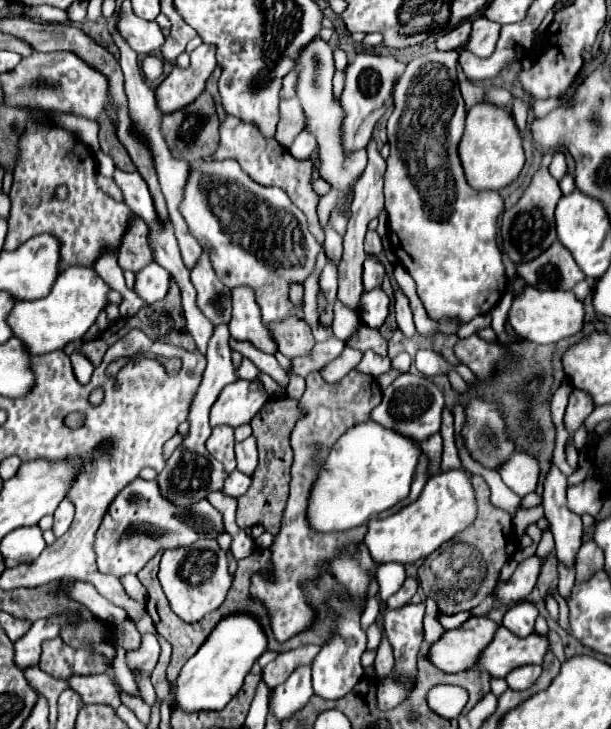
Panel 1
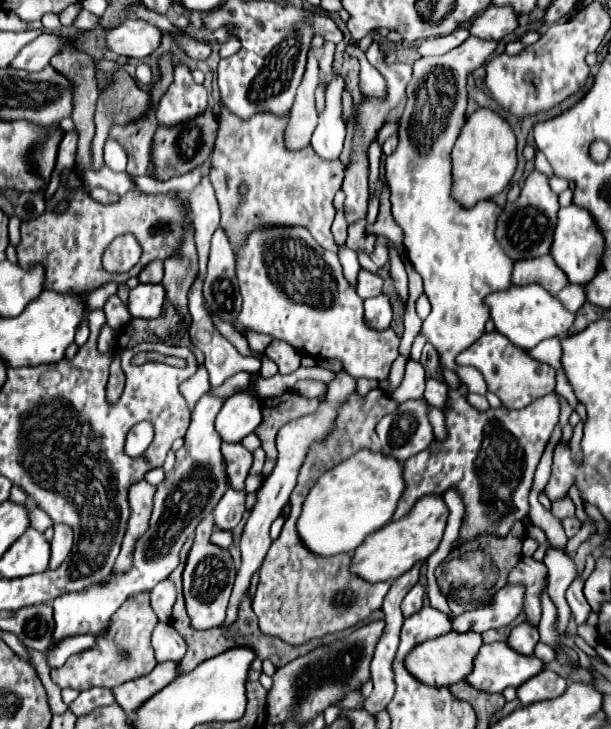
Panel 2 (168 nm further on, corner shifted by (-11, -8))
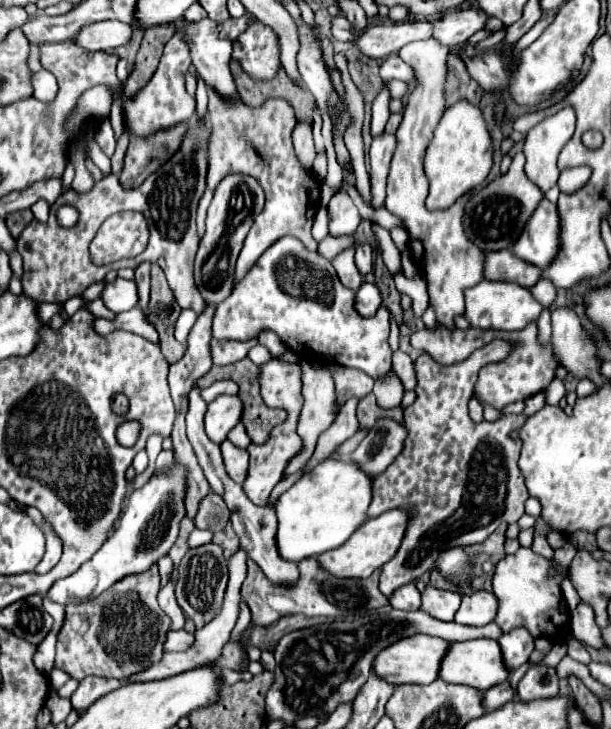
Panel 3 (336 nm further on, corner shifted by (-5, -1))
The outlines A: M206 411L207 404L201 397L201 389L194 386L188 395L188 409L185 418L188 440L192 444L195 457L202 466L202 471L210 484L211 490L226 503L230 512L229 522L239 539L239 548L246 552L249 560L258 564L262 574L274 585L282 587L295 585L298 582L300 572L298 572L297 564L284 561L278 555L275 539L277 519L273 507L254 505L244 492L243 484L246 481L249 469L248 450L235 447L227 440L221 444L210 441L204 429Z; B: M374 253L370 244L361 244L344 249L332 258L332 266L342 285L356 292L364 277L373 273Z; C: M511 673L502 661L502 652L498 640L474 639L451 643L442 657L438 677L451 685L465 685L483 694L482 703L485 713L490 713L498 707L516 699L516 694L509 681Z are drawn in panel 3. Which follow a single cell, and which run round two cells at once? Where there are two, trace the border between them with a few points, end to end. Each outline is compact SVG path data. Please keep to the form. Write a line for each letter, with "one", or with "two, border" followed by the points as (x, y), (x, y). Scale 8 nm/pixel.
A: two, border (221, 444), (220, 453), (225, 472), (234, 481), (242, 484)
B: two, border (355, 246), (354, 263), (363, 278)
C: two, border (508, 680), (498, 682), (482, 693)

